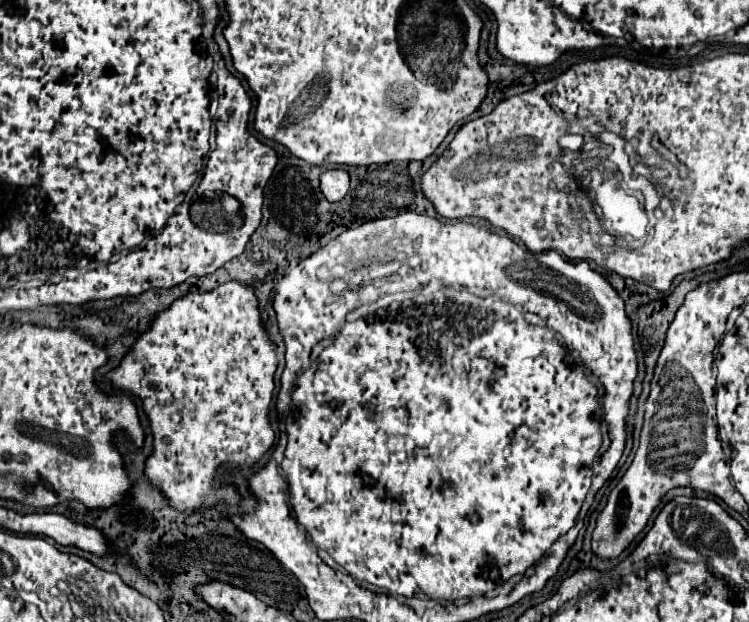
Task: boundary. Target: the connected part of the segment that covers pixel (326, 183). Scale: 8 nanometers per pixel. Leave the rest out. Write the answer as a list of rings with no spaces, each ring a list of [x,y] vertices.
[[[327,169],[321,175],[321,193],[329,201],[341,201],[349,191],[349,173],[345,169]]]

